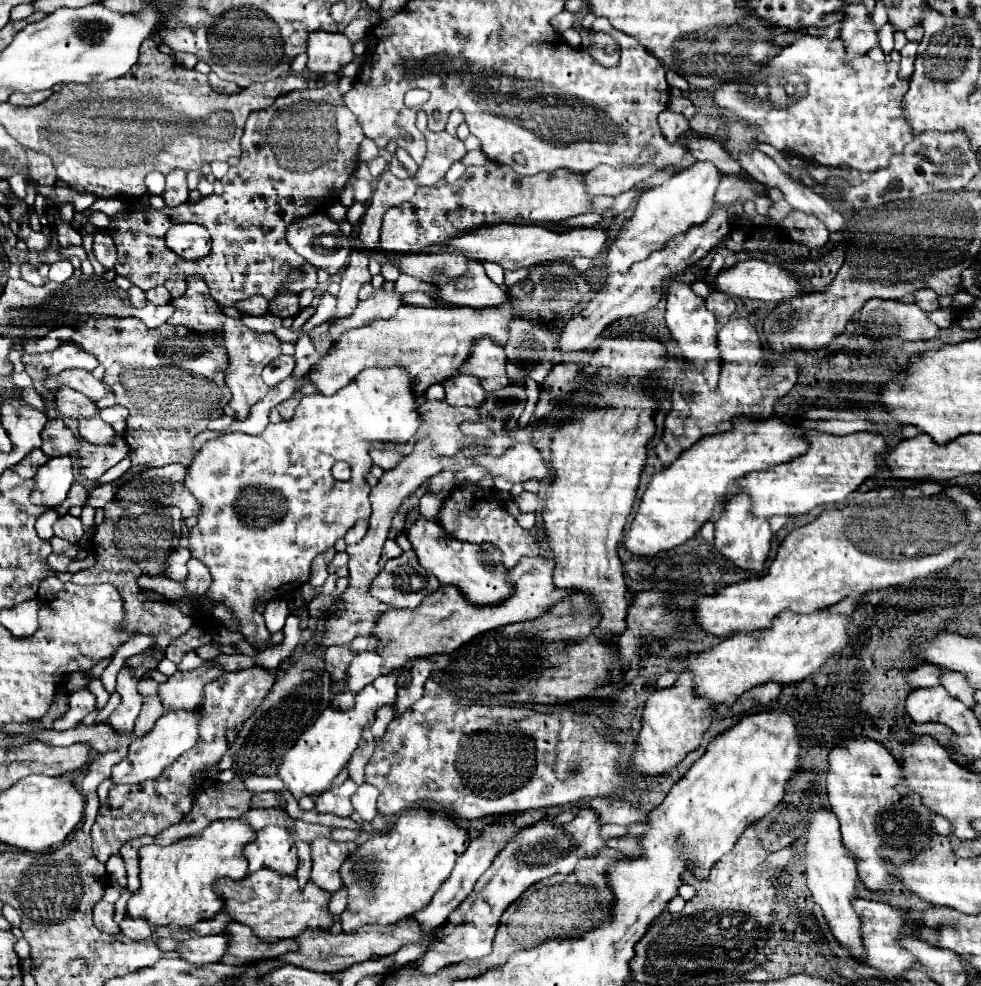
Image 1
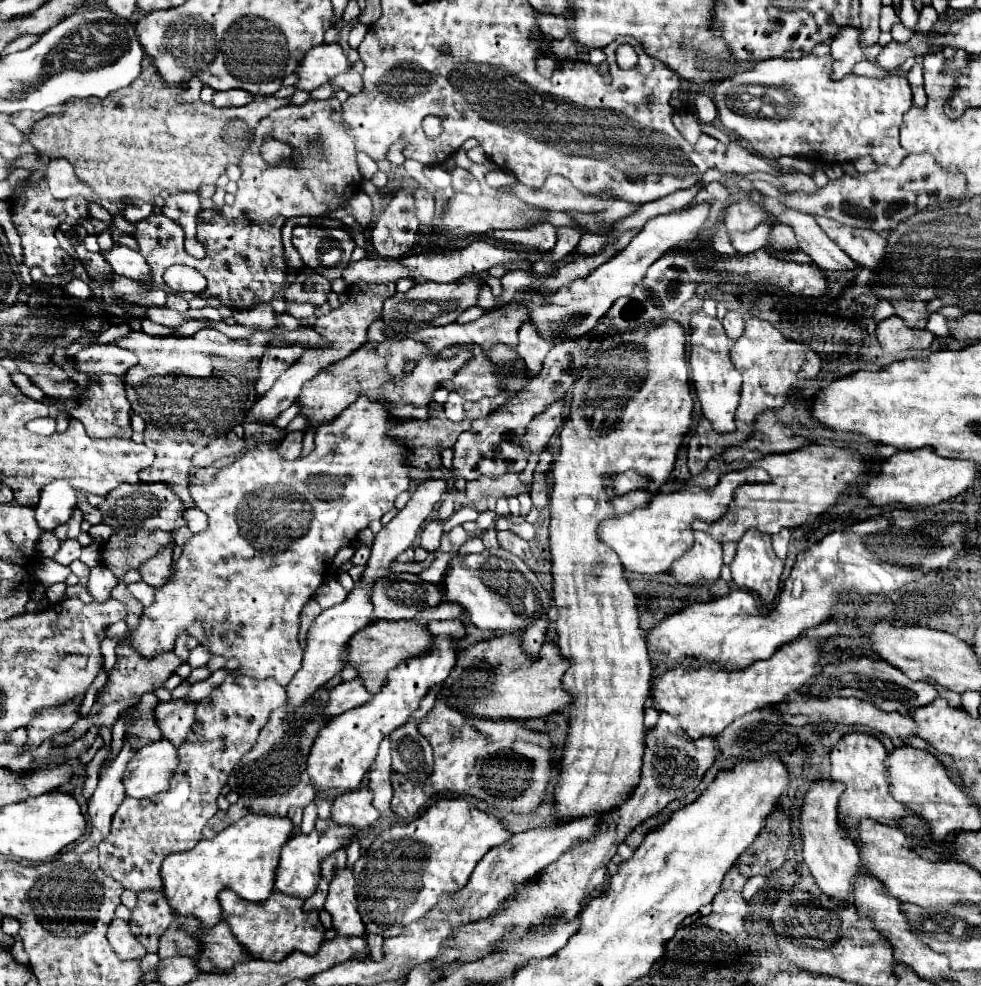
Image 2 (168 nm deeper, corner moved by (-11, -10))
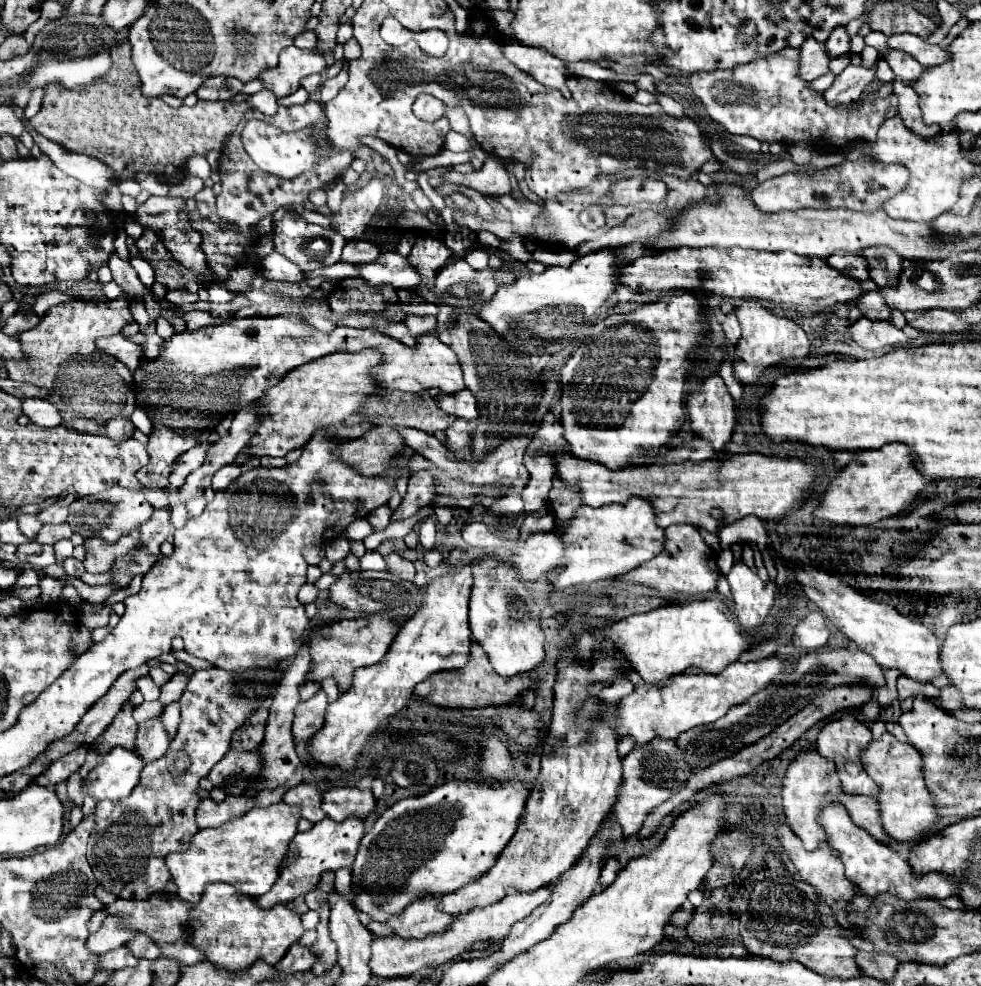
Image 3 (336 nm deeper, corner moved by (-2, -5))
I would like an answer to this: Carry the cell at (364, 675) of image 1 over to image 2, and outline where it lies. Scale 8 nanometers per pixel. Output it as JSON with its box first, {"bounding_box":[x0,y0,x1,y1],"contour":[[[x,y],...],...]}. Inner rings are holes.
{"bounding_box":[324,677,372,719],"contour":[[[356,677],[354,681],[348,681],[348,683],[340,683],[338,687],[334,687],[330,691],[328,707],[324,709],[324,719],[332,719],[348,709],[354,709],[360,703],[368,701],[370,697],[372,695],[364,689],[364,683],[360,677]]]}

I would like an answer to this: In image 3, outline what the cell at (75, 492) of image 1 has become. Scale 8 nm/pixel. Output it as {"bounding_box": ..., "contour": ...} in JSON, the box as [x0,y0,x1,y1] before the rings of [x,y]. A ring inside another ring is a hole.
{"bounding_box":[37,522,71,544],"contour":[[[67,522],[63,524],[45,524],[41,528],[41,532],[37,534],[37,542],[39,544],[55,544],[63,538],[69,538],[71,536],[71,528]]]}

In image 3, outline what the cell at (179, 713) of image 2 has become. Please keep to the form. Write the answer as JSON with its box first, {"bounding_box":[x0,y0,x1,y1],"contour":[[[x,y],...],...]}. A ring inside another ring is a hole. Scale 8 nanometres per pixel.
{"bounding_box":[135,718,171,762],"contour":[[[149,718],[139,724],[135,750],[143,750],[147,762],[161,758],[171,744],[171,736],[167,734],[161,718]]]}

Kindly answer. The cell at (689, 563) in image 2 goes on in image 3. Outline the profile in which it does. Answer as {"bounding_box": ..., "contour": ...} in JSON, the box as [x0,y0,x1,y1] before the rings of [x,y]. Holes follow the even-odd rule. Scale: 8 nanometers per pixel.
{"bounding_box":[621,524,719,594],"contour":[[[675,524],[665,528],[665,550],[653,558],[651,562],[645,562],[643,566],[627,572],[621,576],[627,582],[653,586],[661,592],[675,592],[675,594],[701,594],[715,590],[719,568],[717,568],[717,556],[703,546],[703,538],[695,526],[689,524]]]}

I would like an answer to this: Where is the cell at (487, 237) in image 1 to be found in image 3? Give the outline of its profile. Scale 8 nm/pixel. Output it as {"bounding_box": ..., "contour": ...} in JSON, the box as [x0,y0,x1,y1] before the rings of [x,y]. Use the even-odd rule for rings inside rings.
{"bounding_box":[359,252,421,290],"contour":[[[381,252],[379,258],[371,264],[359,264],[359,278],[371,286],[389,284],[397,290],[413,290],[421,282],[419,270],[409,262],[407,256],[397,252]]]}

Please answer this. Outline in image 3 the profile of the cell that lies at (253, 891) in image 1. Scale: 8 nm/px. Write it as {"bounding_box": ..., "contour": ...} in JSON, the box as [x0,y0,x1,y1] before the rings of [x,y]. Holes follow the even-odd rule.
{"bounding_box":[191,884,305,970],"contour":[[[229,884],[207,886],[201,902],[193,906],[191,916],[195,918],[195,926],[191,926],[195,946],[207,954],[207,960],[227,970],[243,970],[257,958],[265,960],[267,964],[275,964],[305,932],[301,916],[289,910],[285,904],[261,908],[255,898]]]}

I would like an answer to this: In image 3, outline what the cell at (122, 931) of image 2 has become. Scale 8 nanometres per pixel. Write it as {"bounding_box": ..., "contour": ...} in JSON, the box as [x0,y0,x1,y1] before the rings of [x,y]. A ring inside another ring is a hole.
{"bounding_box":[99,946,137,970],"contour":[[[121,946],[121,948],[109,950],[101,956],[99,968],[101,970],[119,970],[123,966],[135,966],[135,962],[137,962],[137,958],[133,956],[133,952],[127,946]]]}

